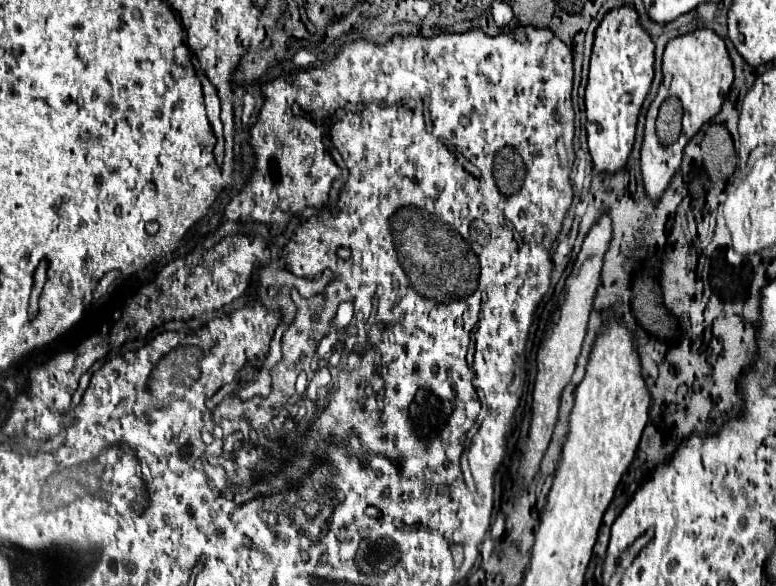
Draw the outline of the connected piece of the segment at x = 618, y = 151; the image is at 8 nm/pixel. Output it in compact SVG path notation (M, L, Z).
M633 6L613 8L595 30L591 54L591 72L585 92L587 106L587 142L593 166L599 172L615 174L627 164L633 148L635 124L641 104L653 82L653 40L643 30Z

